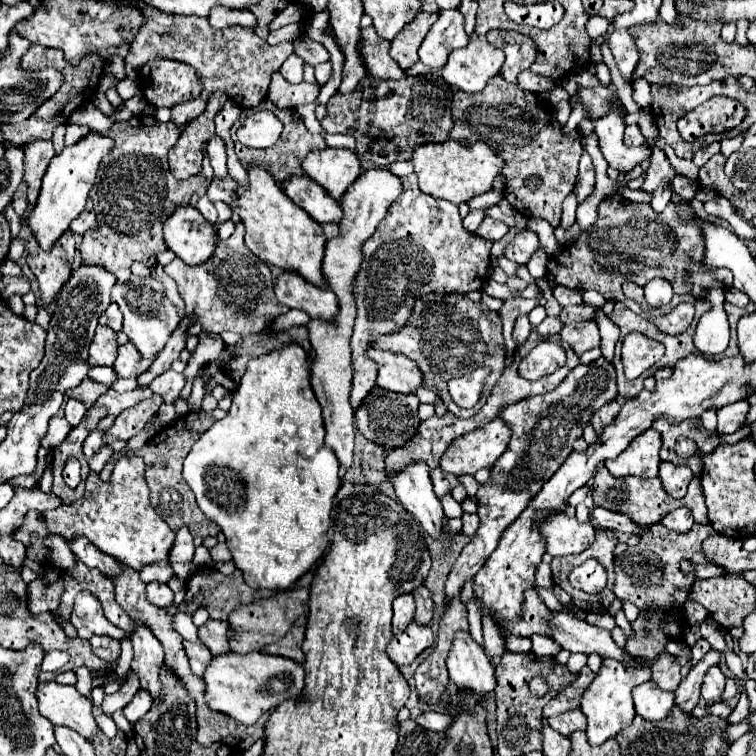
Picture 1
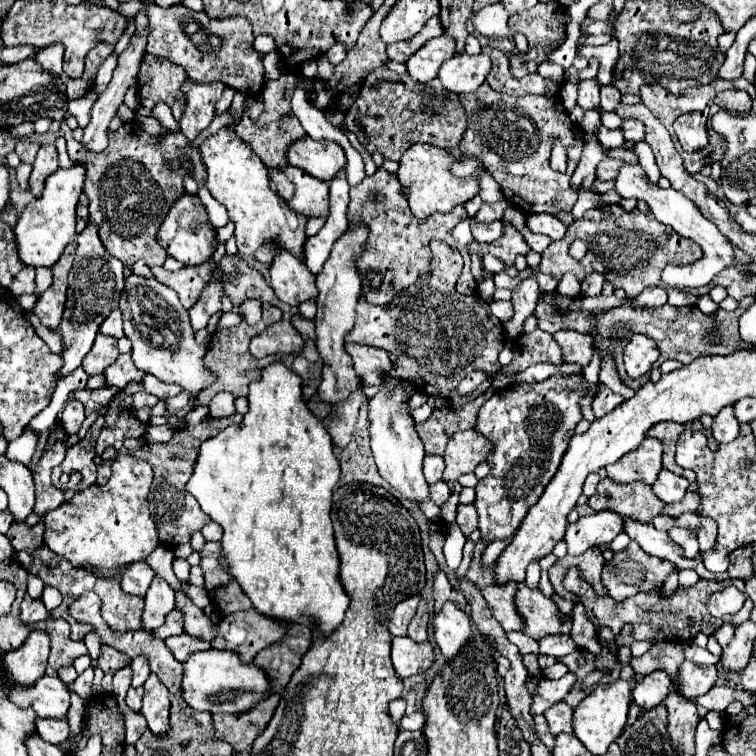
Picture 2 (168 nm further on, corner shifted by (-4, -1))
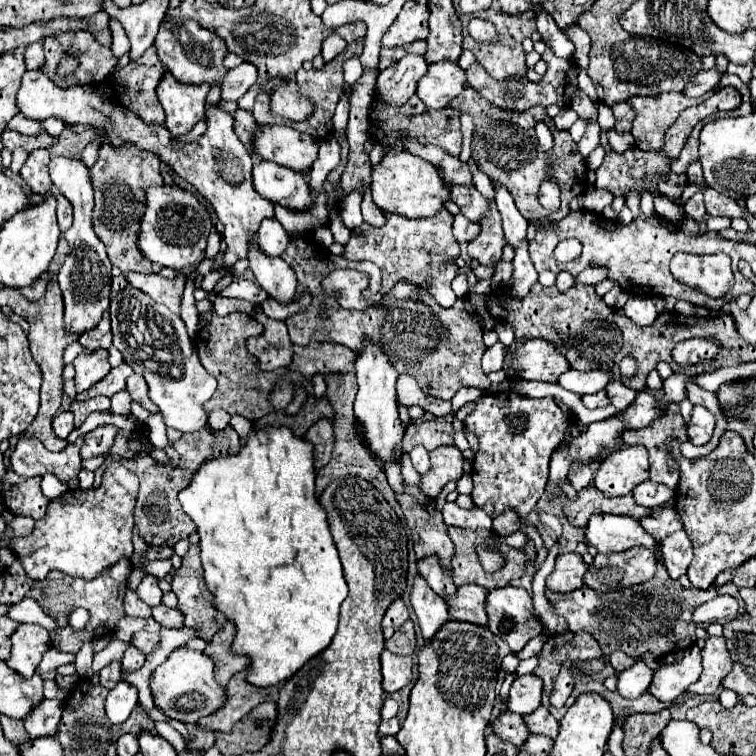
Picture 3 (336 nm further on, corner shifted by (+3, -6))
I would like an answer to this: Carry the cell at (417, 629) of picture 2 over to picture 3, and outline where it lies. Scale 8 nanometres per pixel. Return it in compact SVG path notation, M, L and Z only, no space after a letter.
M408 620L402 624L394 636L386 642L386 648L396 654L412 654L416 650L416 634L414 634L414 622Z

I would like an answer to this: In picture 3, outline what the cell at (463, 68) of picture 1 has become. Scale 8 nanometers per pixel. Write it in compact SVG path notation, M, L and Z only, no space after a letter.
M436 62L418 82L418 98L428 108L446 108L466 84L466 72L456 62Z

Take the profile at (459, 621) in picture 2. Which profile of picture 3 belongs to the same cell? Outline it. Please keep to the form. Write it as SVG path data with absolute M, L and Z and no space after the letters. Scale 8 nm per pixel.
M416 576L416 580L414 580L410 600L412 600L412 608L418 616L422 636L426 640L430 640L432 634L436 634L442 628L442 624L448 624L448 620L450 620L448 604L444 604L444 598L434 594L420 576Z

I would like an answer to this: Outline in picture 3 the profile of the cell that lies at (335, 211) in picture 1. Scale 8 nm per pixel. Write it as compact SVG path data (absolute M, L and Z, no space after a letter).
M260 160L254 164L252 178L256 192L274 204L290 210L304 210L312 204L312 190L300 172Z

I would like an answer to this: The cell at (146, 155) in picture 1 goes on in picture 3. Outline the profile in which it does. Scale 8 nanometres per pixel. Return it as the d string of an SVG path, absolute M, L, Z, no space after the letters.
M104 142L100 148L98 162L92 166L92 186L94 186L94 232L104 242L108 258L114 266L122 270L122 274L128 272L154 272L154 264L144 258L144 254L138 248L138 234L140 234L140 216L146 208L146 196L144 190L148 186L156 186L162 182L148 182L148 172L158 174L160 172L160 158L152 156L152 152L140 152L140 148L112 148L112 144Z

